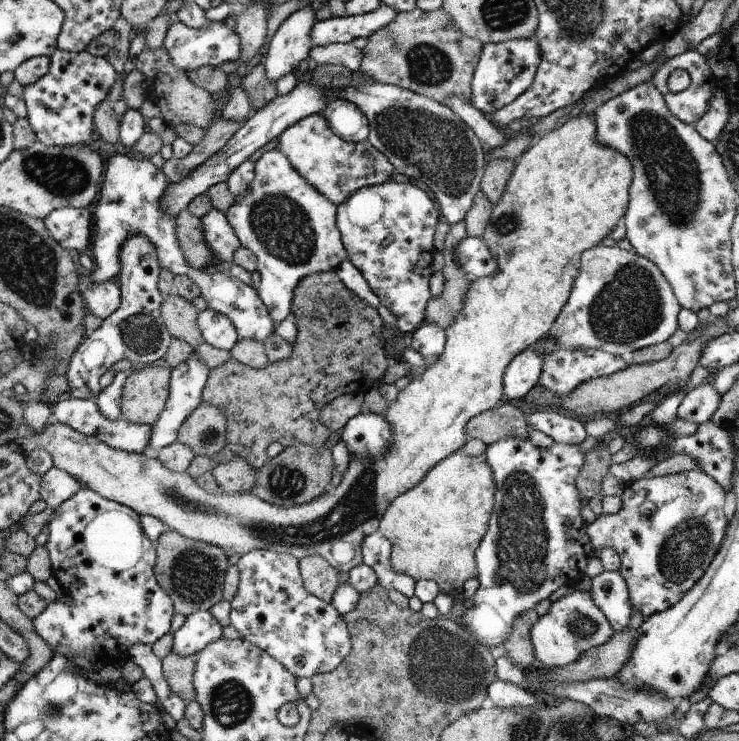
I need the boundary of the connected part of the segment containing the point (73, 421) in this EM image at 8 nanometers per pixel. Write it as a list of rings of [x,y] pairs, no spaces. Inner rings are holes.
[[[63,396],[62,399],[53,404],[53,420],[68,424],[71,428],[77,429],[78,432],[85,433],[87,436],[94,436],[97,440],[104,441],[110,448],[124,450],[125,452],[144,453],[148,440],[150,440],[150,432],[152,427],[148,425],[130,424],[122,418],[118,420],[108,420],[102,412],[100,412],[94,399],[78,399],[69,396]]]

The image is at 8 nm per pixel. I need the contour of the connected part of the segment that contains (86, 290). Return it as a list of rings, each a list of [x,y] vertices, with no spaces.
[[[90,272],[82,274],[80,294],[86,300],[90,314],[104,321],[113,314],[121,304],[121,291],[116,280],[106,280],[96,284],[90,280]]]

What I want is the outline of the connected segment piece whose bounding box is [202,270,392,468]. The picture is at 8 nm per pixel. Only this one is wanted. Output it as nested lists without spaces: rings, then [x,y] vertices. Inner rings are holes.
[[[336,270],[306,276],[306,279],[303,279],[301,283],[298,284],[293,294],[292,314],[296,318],[296,327],[298,326],[298,344],[293,346],[292,356],[290,356],[288,360],[268,364],[266,368],[262,369],[248,367],[231,358],[228,362],[224,362],[222,366],[214,368],[212,374],[209,376],[209,381],[205,386],[204,395],[202,396],[202,403],[210,404],[218,408],[220,413],[226,416],[226,447],[229,448],[235,456],[244,457],[254,468],[259,468],[261,463],[267,459],[267,448],[272,442],[280,442],[280,444],[287,447],[299,443],[304,445],[317,445],[318,447],[328,446],[330,440],[334,440],[335,433],[330,432],[330,428],[326,424],[322,424],[321,415],[323,408],[333,403],[333,401],[340,396],[348,394],[366,394],[368,391],[372,390],[372,388],[378,388],[388,367],[392,365],[392,362],[387,358],[381,346],[381,334],[384,328],[377,309],[372,308],[370,304],[365,304],[364,301],[358,298],[353,290],[349,289],[348,286],[344,284]]]

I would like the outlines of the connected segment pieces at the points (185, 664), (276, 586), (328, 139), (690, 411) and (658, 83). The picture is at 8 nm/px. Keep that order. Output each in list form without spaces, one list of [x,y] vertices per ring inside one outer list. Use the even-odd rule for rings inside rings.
[[[172,652],[162,662],[163,674],[174,694],[178,694],[185,705],[196,699],[193,676],[196,674],[197,654],[180,656]]]
[[[254,549],[241,556],[237,565],[240,568],[240,584],[230,601],[230,624],[240,633],[241,639],[272,654],[297,678],[312,678],[337,671],[353,650],[347,617],[338,612],[336,606],[308,592],[301,577],[300,560],[292,554]]]
[[[320,113],[302,118],[288,130],[284,130],[277,139],[280,143],[276,149],[280,148],[293,162],[297,172],[337,206],[345,203],[360,188],[387,182],[395,172],[386,156],[376,150],[369,140],[358,144],[342,140]]]
[[[700,384],[686,396],[678,408],[677,419],[686,420],[697,425],[711,420],[719,408],[723,396],[716,391],[714,384]]]
[[[689,49],[684,52],[684,54],[678,54],[678,56],[670,57],[663,61],[654,74],[652,74],[649,81],[654,88],[658,88],[658,92],[662,94],[662,98],[664,98],[668,110],[674,114],[674,117],[684,122],[684,124],[693,125],[696,124],[702,116],[706,116],[710,98],[715,95],[715,91],[717,90],[715,86],[710,85],[710,78],[712,77],[714,77],[714,74],[712,74],[710,66],[708,66],[706,56],[701,56],[698,50]],[[677,68],[685,70],[688,73],[690,86],[682,92],[673,93],[668,89],[668,79]]]

